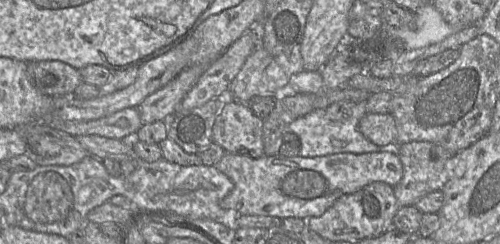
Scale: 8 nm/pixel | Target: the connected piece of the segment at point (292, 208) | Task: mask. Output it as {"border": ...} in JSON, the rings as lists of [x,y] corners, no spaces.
{"border":[[[391,148],[372,153],[339,153],[320,157],[282,157],[278,154],[252,158],[226,152],[215,167],[233,182],[231,192],[220,201],[221,208],[231,217],[294,217],[304,222],[321,216],[343,195],[355,193],[373,182],[395,187],[403,176],[402,162],[395,149]]]}

